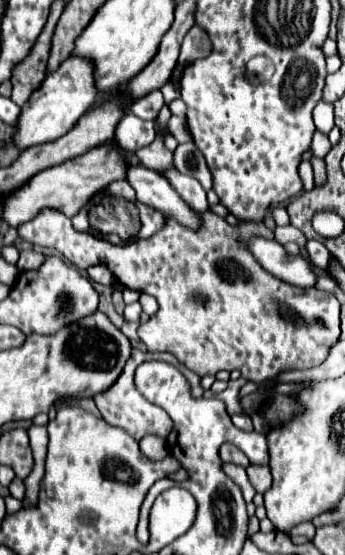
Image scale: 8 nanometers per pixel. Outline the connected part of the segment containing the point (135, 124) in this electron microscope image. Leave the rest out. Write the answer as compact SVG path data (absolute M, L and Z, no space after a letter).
M126 113L122 121L116 125L114 139L122 151L136 153L138 149L150 145L156 137L154 121L138 119L134 113Z

